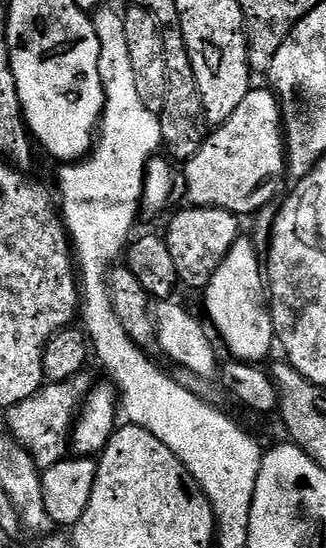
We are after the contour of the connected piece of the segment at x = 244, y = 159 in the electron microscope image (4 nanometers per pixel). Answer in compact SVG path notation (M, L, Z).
M253 88L241 105L221 125L208 133L201 152L185 164L187 170L181 174L181 182L187 185L187 202L193 206L216 206L236 216L254 216L260 210L270 207L275 186L271 182L278 180L287 170L287 152L283 133L283 111L279 109L279 100L270 89Z

